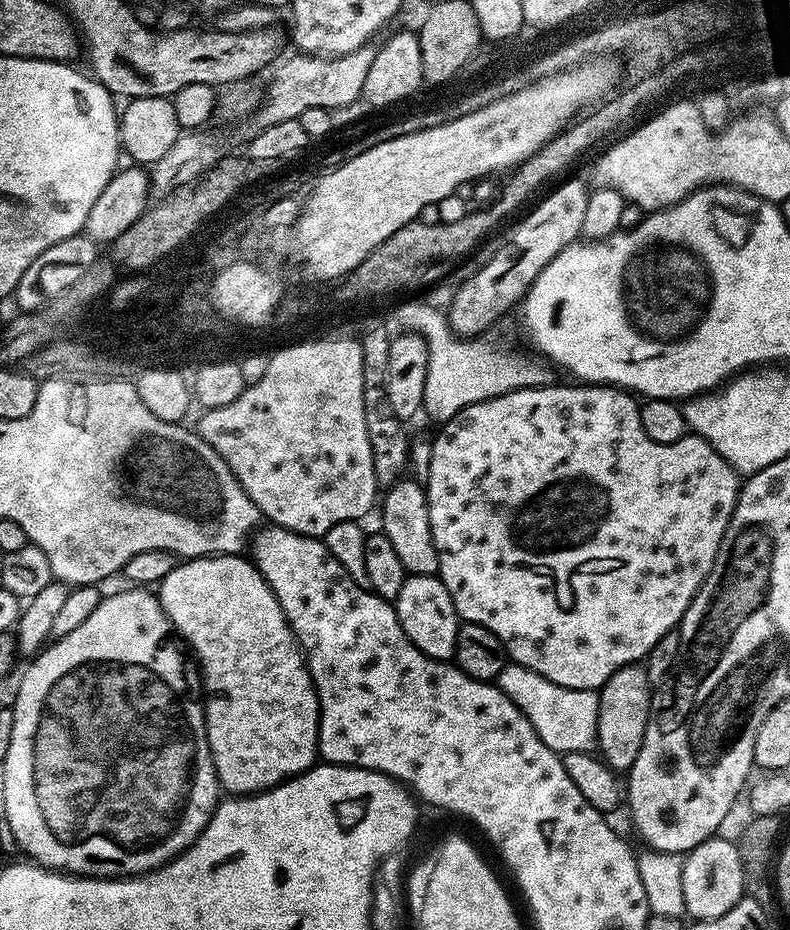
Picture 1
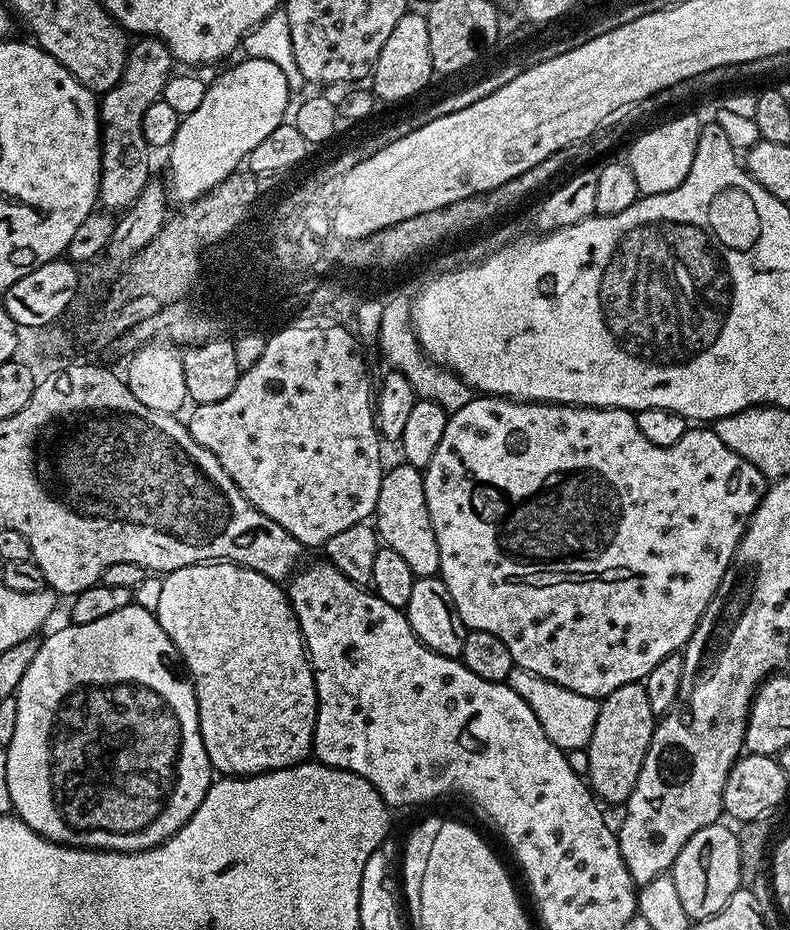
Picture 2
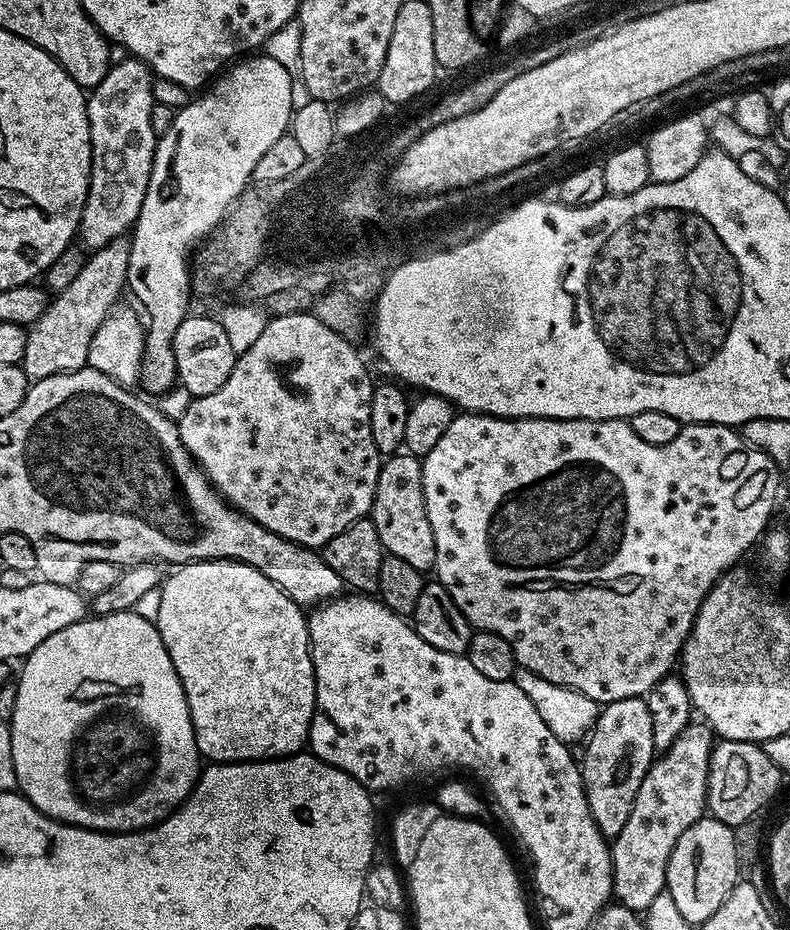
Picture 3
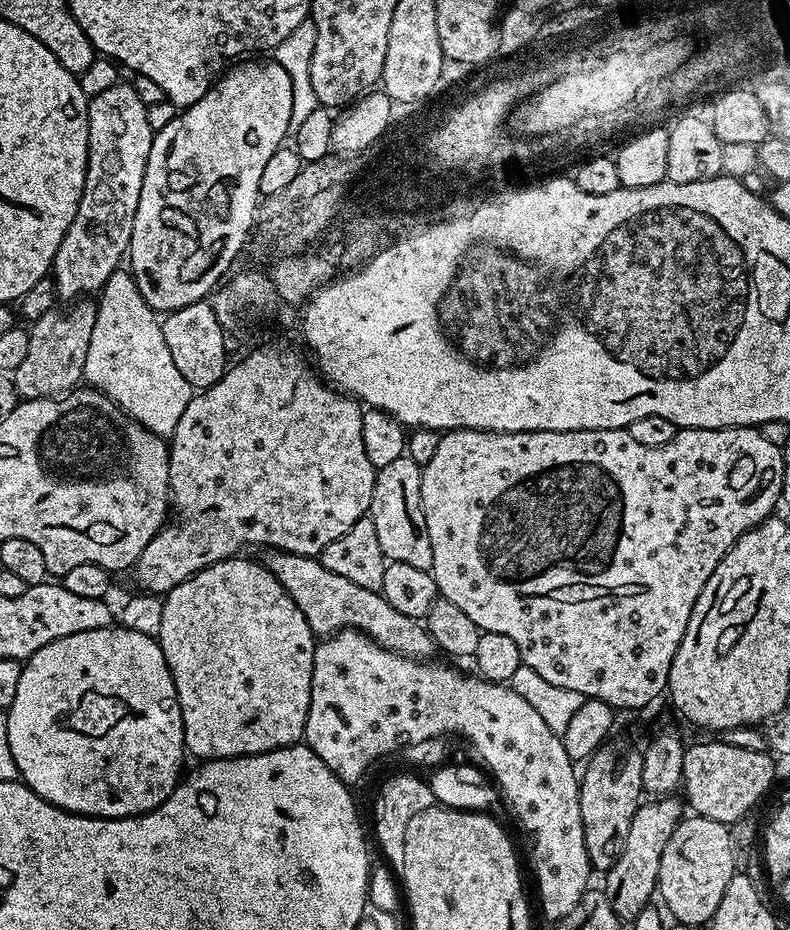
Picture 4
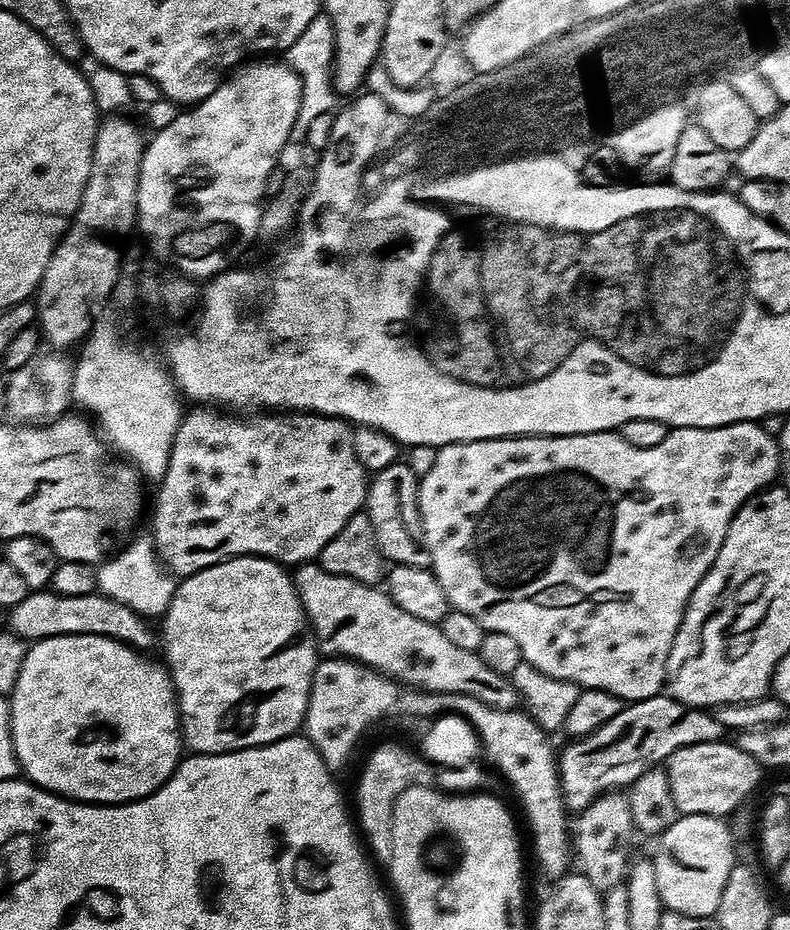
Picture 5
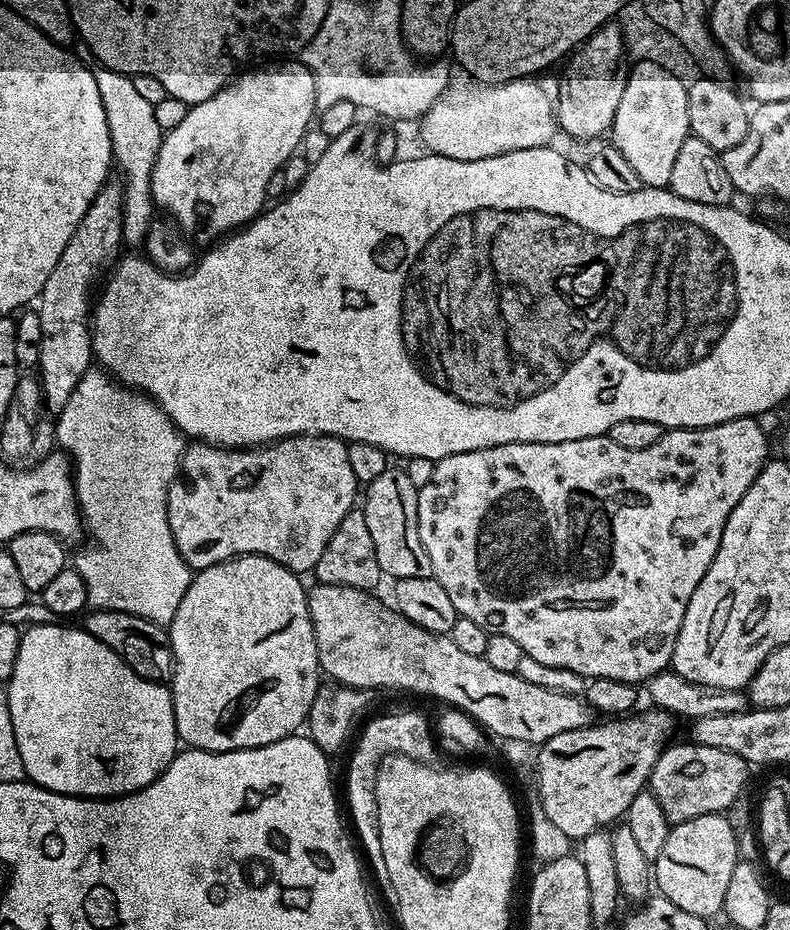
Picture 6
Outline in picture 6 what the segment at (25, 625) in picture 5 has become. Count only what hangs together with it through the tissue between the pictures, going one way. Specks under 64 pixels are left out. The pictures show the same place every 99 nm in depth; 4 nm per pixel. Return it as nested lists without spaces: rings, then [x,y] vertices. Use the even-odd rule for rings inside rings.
[[[92,610],[83,617],[83,620],[84,631],[98,638],[98,642],[110,646],[110,650],[114,650],[114,654],[124,659],[130,666],[130,670],[134,670],[134,674],[155,684],[167,685],[171,681],[174,674],[174,654],[165,625],[155,624],[146,618],[138,618],[129,612],[115,612],[114,610],[105,612]]]

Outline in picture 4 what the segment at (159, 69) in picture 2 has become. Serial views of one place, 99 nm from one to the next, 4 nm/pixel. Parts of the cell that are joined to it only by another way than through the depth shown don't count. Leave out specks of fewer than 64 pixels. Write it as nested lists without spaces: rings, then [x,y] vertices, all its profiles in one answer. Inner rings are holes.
[[[119,82],[89,99],[88,169],[84,197],[78,202],[78,214],[74,214],[74,222],[70,222],[70,230],[66,230],[50,269],[50,275],[56,282],[57,297],[61,301],[75,302],[99,293],[110,274],[114,274],[127,257],[134,230],[134,214],[138,214],[138,198],[142,198],[142,178],[146,178],[146,162],[150,158],[153,135],[148,105],[138,98],[131,83]]]

